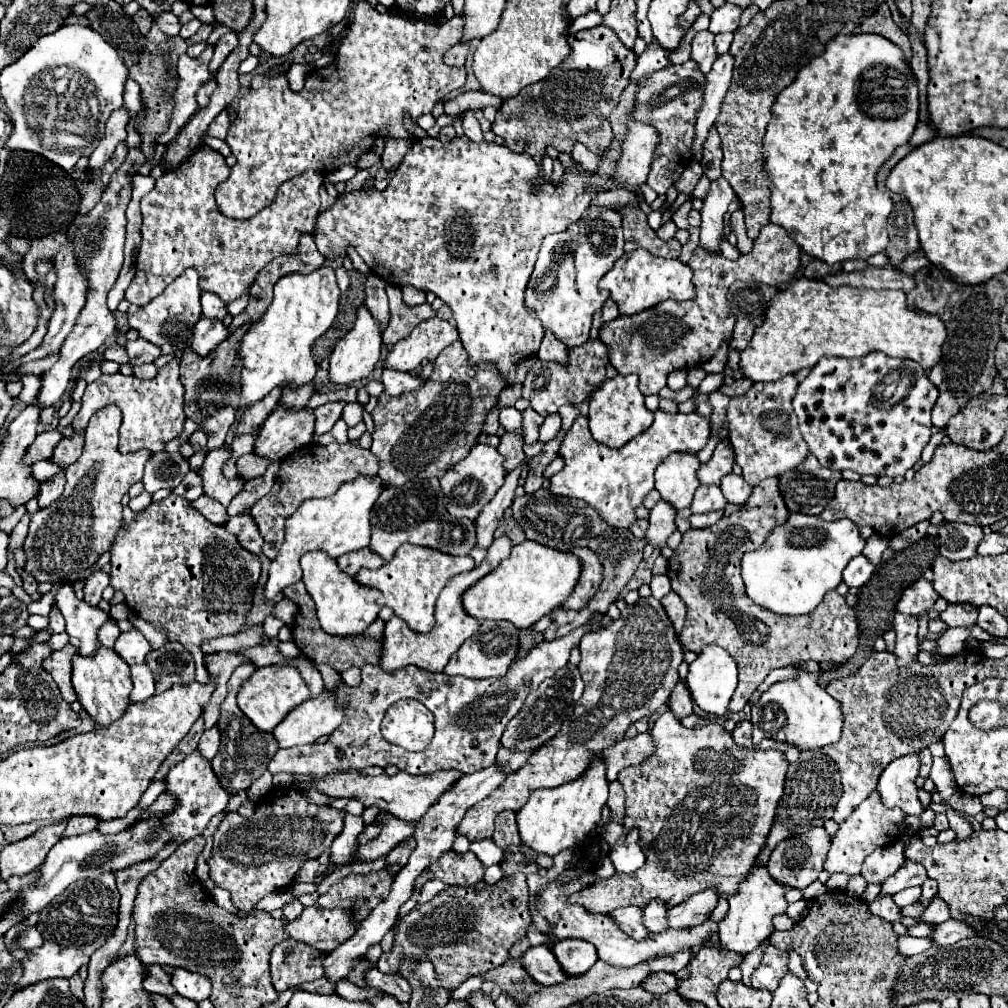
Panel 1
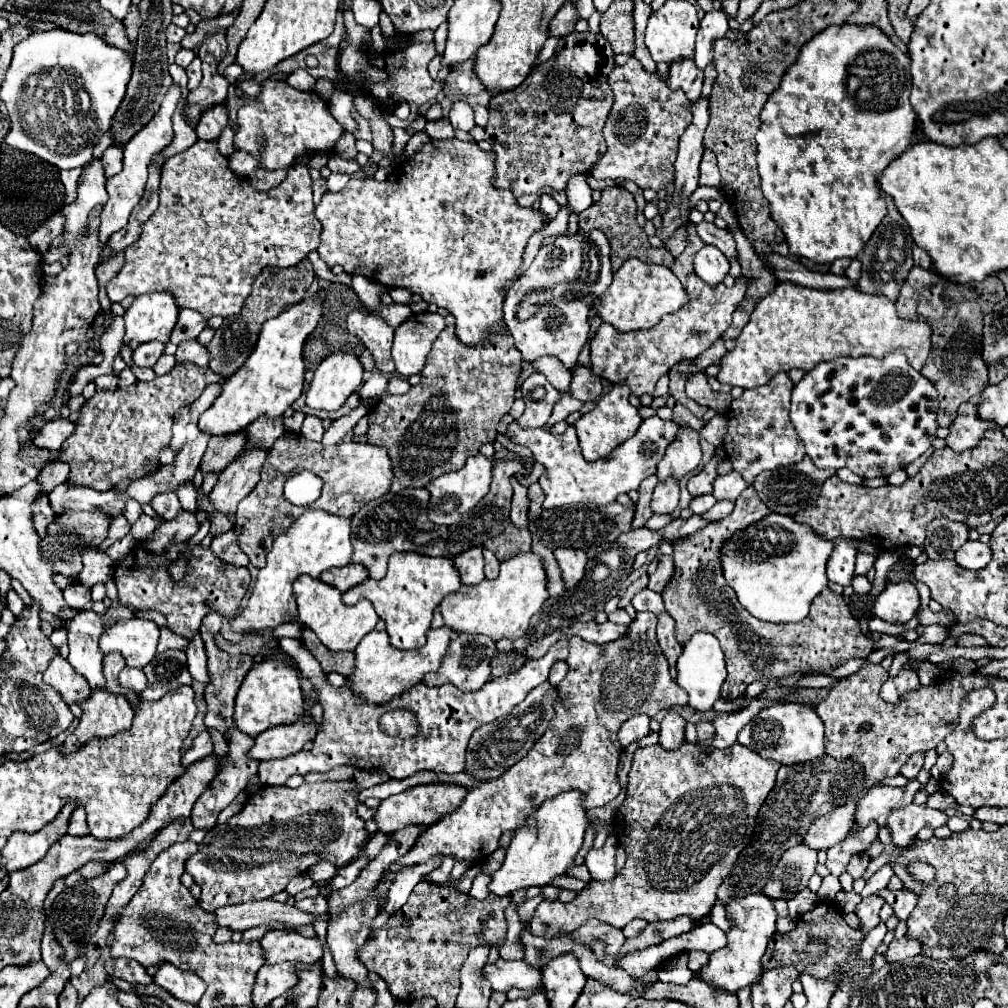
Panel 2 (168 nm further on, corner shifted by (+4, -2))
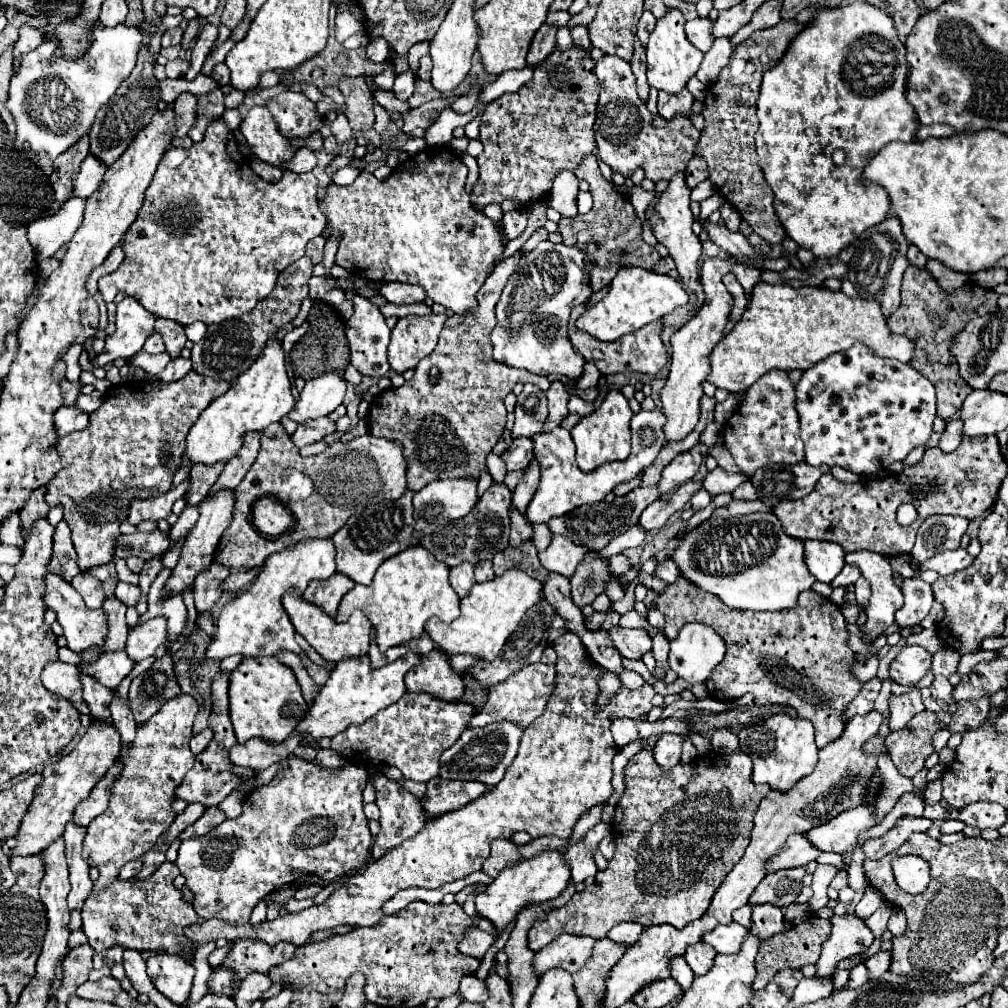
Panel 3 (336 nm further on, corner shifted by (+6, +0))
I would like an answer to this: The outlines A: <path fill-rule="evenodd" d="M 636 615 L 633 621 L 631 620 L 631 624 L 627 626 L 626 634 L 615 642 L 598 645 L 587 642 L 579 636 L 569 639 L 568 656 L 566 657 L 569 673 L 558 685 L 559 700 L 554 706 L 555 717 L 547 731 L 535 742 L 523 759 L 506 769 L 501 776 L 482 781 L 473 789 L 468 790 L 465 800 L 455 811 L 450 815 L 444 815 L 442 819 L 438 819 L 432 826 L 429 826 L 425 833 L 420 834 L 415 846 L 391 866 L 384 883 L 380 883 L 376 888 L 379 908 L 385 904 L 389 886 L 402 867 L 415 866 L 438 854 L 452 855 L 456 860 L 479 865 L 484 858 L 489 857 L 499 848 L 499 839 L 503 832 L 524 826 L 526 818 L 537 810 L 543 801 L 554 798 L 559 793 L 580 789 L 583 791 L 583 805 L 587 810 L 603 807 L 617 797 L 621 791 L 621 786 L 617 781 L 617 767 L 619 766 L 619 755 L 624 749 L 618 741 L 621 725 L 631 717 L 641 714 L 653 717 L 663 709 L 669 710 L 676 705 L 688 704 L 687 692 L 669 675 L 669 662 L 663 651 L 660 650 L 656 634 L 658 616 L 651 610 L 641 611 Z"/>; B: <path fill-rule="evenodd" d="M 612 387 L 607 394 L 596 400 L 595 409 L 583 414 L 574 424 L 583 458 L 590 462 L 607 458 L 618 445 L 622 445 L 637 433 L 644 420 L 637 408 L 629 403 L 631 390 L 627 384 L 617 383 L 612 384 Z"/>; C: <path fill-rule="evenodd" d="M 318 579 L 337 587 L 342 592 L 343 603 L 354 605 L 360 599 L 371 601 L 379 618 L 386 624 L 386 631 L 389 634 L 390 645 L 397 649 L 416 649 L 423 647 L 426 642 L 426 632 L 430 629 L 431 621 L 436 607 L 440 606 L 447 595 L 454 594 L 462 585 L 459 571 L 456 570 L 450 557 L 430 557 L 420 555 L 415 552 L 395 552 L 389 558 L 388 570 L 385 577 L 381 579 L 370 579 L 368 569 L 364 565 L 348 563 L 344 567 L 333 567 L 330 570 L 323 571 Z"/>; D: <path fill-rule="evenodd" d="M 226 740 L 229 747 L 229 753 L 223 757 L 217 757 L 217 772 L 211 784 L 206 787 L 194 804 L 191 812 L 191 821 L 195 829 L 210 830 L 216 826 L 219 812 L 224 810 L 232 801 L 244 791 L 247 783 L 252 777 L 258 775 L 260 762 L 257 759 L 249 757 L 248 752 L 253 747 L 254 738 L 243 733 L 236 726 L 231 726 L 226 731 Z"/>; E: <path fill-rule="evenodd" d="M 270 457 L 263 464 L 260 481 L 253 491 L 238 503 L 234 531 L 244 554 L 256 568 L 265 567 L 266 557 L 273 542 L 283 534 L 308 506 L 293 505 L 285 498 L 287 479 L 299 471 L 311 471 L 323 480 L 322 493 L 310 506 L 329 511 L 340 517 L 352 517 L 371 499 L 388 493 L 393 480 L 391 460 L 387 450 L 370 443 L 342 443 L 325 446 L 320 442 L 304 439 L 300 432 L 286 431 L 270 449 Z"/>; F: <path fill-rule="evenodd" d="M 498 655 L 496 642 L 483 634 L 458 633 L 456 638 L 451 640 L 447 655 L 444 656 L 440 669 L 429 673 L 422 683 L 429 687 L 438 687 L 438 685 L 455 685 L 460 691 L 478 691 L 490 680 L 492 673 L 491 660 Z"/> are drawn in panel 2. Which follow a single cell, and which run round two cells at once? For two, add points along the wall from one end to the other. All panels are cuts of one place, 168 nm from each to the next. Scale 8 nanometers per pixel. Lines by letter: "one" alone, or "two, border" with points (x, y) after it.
A: one
B: one
C: two, border (368, 578), (355, 585), (342, 592)
D: one
E: one
F: one

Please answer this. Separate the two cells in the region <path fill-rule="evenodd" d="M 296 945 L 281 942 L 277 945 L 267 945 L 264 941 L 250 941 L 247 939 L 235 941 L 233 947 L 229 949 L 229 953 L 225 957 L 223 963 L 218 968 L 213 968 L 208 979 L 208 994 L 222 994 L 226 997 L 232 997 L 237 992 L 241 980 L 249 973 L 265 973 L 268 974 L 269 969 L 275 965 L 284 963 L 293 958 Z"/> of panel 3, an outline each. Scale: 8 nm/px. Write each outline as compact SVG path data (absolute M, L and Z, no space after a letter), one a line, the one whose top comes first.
M258 940L235 941L218 969L233 971L239 980L243 980L249 973L268 974L275 965L293 958L295 947L286 942L272 946Z
M213 968L208 979L208 994L222 994L233 998L239 984L241 984L241 980L236 979L233 971Z

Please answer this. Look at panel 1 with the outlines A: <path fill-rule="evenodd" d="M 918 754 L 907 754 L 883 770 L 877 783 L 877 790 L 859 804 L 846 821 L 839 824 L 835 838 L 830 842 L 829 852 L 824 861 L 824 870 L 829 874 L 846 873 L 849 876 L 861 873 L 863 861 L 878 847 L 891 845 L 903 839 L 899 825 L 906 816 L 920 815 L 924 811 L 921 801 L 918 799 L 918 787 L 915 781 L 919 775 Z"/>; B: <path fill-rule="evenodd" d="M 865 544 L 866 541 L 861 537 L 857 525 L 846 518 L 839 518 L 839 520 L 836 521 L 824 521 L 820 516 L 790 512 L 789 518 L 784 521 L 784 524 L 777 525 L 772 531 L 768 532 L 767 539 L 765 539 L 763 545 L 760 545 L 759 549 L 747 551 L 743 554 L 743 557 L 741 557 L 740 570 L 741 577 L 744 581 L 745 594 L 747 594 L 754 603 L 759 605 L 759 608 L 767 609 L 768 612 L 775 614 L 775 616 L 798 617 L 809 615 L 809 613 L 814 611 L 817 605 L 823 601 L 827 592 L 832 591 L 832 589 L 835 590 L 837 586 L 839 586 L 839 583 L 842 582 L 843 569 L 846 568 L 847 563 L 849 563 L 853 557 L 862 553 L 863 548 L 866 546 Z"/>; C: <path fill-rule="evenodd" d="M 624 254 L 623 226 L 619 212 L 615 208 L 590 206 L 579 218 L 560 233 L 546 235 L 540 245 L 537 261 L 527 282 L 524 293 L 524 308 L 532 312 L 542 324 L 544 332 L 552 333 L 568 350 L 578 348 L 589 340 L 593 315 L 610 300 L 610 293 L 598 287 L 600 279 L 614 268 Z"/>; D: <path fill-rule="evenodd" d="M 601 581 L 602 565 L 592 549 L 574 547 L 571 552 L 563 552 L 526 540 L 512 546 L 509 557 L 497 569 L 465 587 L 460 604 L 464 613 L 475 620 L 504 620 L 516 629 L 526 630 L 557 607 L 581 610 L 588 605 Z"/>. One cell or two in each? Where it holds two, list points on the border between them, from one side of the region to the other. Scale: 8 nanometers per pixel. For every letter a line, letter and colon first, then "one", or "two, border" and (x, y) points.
A: two, border (877, 789), (879, 801), (882, 804), (888, 808), (897, 807), (905, 816)
B: one
C: one
D: two, border (571, 552), (580, 563), (580, 572), (562, 606)

